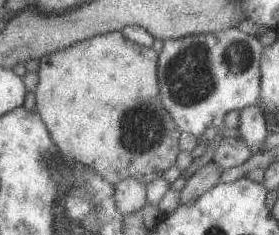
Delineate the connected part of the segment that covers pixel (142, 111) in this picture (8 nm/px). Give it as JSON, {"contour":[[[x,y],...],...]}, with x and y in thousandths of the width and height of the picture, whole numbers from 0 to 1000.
{"contour":[[[419,132],[276,183],[254,204],[172,230],[143,255],[147,302],[140,315],[147,319],[147,349],[129,396],[140,438],[136,477],[168,519],[190,596],[211,617],[229,664],[348,728],[384,774],[416,791],[459,757],[495,757],[530,791],[538,779],[588,757],[595,732],[616,706],[634,706],[638,664],[645,664],[645,579],[652,579],[656,562],[631,523],[627,502],[616,498],[609,468],[588,447],[577,409],[573,238],[577,226],[559,204],[491,187],[477,166],[455,162],[437,132]]]}

